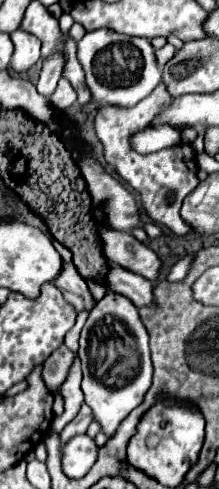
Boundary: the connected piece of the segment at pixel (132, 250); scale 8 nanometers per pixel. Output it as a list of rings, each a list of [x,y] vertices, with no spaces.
[[[102,227],[100,237],[104,243],[104,255],[110,263],[116,263],[128,271],[142,275],[148,281],[156,281],[160,275],[160,257],[130,233],[114,231],[112,227]]]

